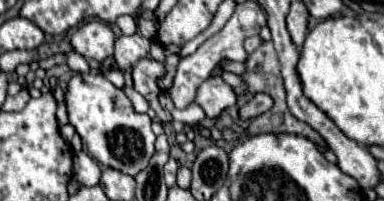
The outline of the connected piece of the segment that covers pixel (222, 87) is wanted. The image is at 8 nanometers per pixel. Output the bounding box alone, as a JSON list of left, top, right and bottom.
[195,76,237,119]

